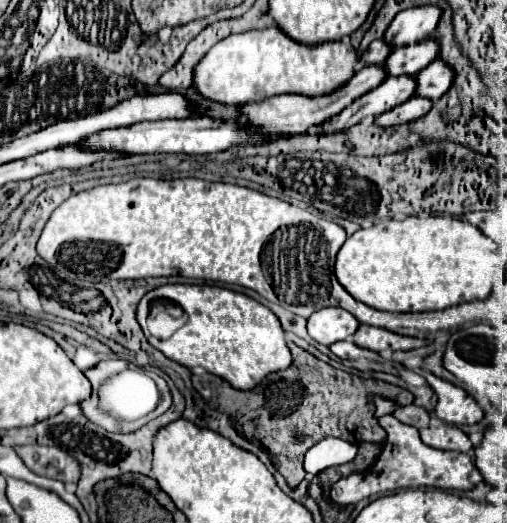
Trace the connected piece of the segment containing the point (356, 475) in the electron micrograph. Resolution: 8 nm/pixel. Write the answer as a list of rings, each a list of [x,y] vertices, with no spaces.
[[[392,414],[378,418],[380,426],[386,430],[386,440],[382,442],[382,452],[374,464],[364,472],[352,472],[350,476],[340,478],[332,484],[332,500],[338,504],[356,504],[362,498],[380,492],[392,492],[402,488],[442,488],[442,490],[470,490],[474,484],[468,480],[470,470],[474,468],[472,456],[464,452],[442,452],[422,444],[420,434],[414,426],[398,422]]]

